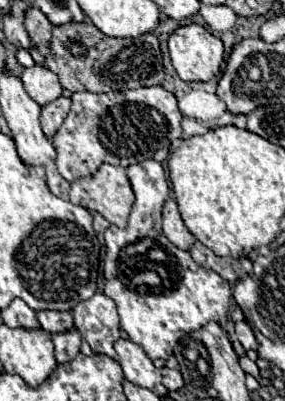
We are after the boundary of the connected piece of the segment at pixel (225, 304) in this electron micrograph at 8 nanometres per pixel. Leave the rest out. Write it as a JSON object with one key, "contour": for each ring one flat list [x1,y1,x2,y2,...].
{"contour":[[155,159,135,163,127,169,131,187,135,191,135,205,129,215,129,223,125,229,111,227,105,231,105,287,103,293,117,303,117,311,121,317,121,327,129,335,133,343,143,347,149,359,169,359,173,355,173,345,185,335,207,321,225,321,225,313,229,309,233,291,227,281,221,279,215,271,205,271,205,267,197,267,193,263,189,251,175,247,161,231,161,207,169,199,169,183,165,169]]}

